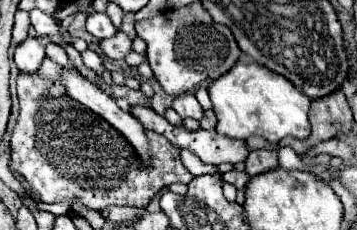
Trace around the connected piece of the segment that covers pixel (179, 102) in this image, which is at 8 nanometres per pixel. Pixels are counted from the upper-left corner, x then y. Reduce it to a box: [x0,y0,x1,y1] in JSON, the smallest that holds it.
[172,93,204,121]

